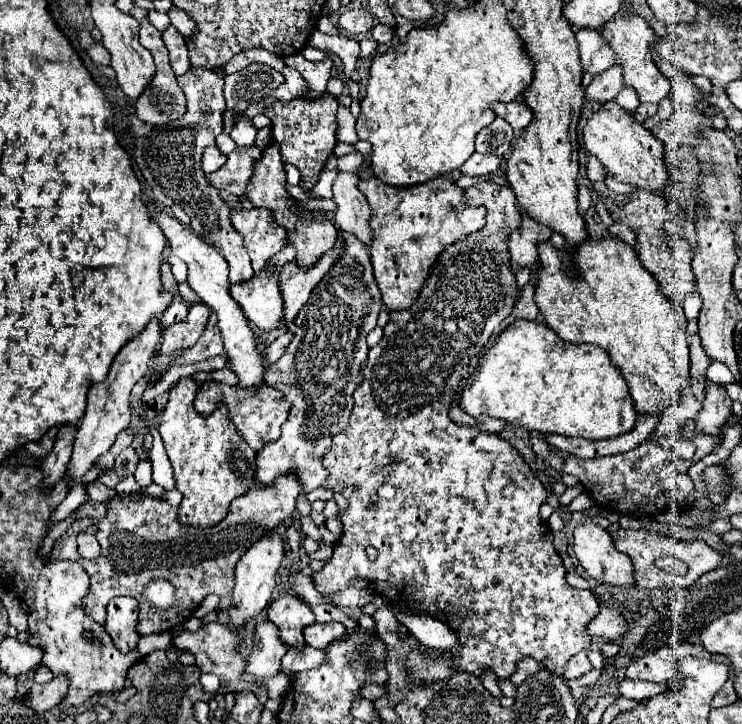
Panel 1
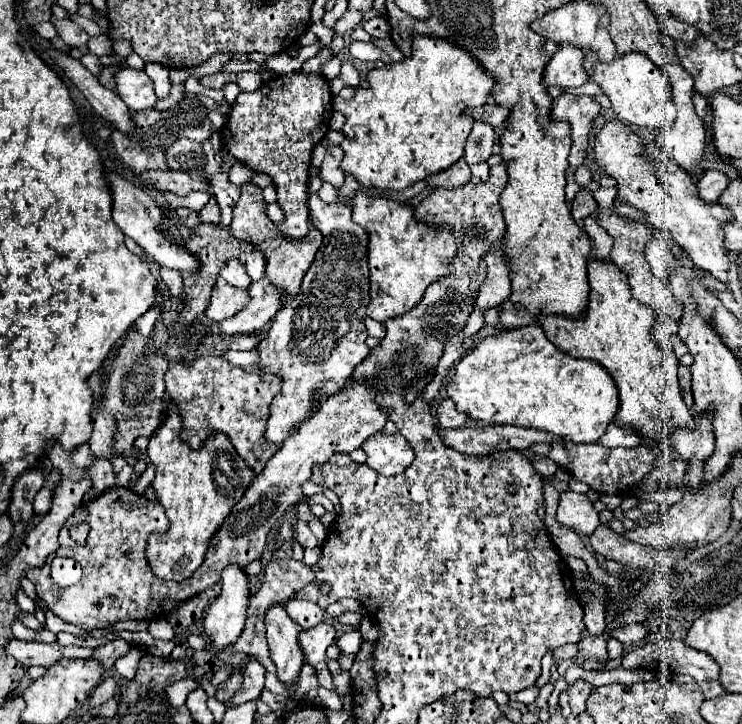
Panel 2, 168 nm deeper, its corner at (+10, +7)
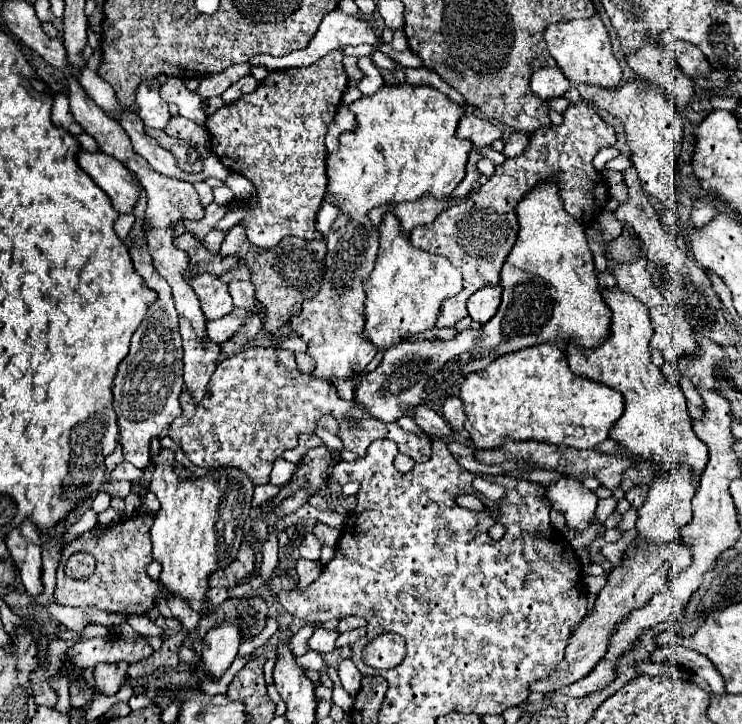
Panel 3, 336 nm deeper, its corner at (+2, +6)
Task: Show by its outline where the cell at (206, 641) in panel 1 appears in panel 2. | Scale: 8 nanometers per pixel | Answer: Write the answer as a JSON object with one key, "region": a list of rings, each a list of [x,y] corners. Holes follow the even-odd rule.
{"region":[[[164,619],[152,621],[150,627],[148,627],[148,631],[150,631],[150,635],[152,635],[154,639],[162,639],[162,641],[174,639],[174,629],[172,629],[172,625],[170,625],[168,621],[164,621]]]}

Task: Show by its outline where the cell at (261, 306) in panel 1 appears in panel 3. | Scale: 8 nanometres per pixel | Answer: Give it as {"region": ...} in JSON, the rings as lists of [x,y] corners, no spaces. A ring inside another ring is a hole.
{"region":[[[194,274],[188,284],[196,292],[206,320],[222,318],[224,314],[230,314],[234,310],[228,286],[222,284],[218,278],[212,278],[210,274]]]}

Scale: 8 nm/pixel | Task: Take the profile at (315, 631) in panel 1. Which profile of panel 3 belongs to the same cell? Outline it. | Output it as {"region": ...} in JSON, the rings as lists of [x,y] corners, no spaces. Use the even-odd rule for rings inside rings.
{"region":[[[318,628],[318,630],[312,634],[312,638],[308,640],[308,646],[310,646],[310,650],[314,650],[314,652],[326,654],[326,652],[332,652],[332,650],[336,648],[336,646],[334,646],[336,638],[338,638],[338,632],[336,632],[336,630]]]}

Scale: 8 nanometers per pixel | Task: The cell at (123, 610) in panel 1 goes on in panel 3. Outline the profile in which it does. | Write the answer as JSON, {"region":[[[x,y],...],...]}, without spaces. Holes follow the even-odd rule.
{"region":[[[124,662],[120,664],[100,664],[94,668],[94,682],[96,688],[106,694],[112,696],[120,690],[122,682],[126,680],[126,670],[128,666],[124,666]]]}

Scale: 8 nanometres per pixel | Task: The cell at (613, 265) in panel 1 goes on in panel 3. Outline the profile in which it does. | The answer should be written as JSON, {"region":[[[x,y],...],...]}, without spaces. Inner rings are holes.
{"region":[[[604,288],[602,298],[612,310],[612,328],[608,340],[592,350],[568,344],[566,356],[576,376],[606,384],[622,394],[624,414],[622,420],[618,420],[610,430],[608,438],[616,440],[632,454],[654,462],[662,472],[688,468],[692,474],[700,476],[708,462],[708,448],[692,430],[692,418],[688,416],[686,398],[680,386],[670,384],[660,368],[650,362],[648,342],[652,338],[652,324],[648,322],[648,310],[644,310],[642,302],[636,302],[636,298],[618,294],[616,288]]]}

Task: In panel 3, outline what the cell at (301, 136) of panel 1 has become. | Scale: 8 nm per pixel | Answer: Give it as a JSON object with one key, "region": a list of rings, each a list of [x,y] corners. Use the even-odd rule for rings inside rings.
{"region":[[[336,48],[322,56],[318,62],[306,68],[286,68],[286,70],[272,70],[252,94],[244,94],[240,100],[222,106],[220,110],[210,114],[206,120],[206,130],[210,134],[210,144],[216,158],[230,170],[244,178],[248,178],[256,192],[244,200],[230,200],[226,210],[248,208],[250,214],[240,220],[244,226],[246,240],[258,248],[272,248],[284,236],[298,236],[304,240],[314,238],[314,224],[320,204],[326,196],[326,126],[332,122],[336,108],[342,100],[342,94],[348,86],[348,76],[342,66],[344,52]]]}

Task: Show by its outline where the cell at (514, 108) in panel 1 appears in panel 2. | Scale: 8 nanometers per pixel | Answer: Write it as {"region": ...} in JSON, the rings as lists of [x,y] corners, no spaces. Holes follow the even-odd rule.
{"region":[[[482,105],[482,107],[470,109],[468,115],[474,115],[476,119],[482,119],[482,121],[490,123],[492,127],[498,127],[498,125],[502,125],[506,121],[510,111],[506,107],[500,107],[500,105]]]}

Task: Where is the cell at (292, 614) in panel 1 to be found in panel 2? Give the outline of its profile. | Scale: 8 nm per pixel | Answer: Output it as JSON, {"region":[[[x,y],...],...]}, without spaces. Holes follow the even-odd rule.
{"region":[[[272,605],[266,611],[266,639],[282,683],[296,681],[304,665],[304,653],[298,645],[300,631],[302,627],[290,619],[284,605]]]}

